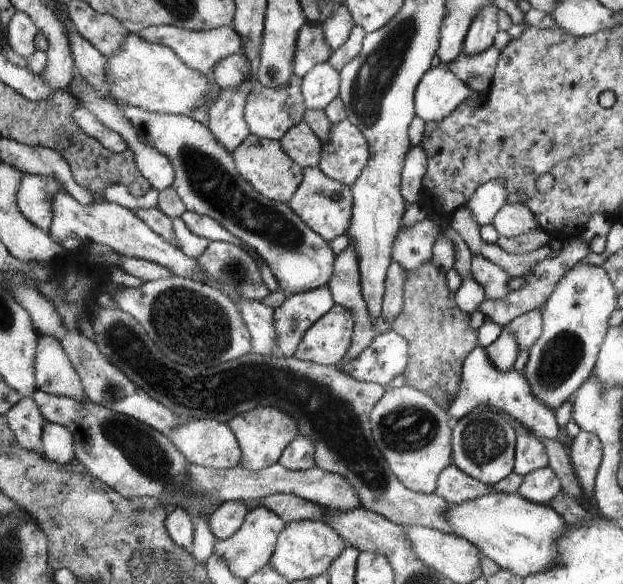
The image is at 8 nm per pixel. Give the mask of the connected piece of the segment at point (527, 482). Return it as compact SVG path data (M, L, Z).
M548 465L524 475L517 491L519 495L523 496L523 499L547 506L547 503L551 503L551 499L557 498L562 493L561 481L558 479L557 473L551 471Z

